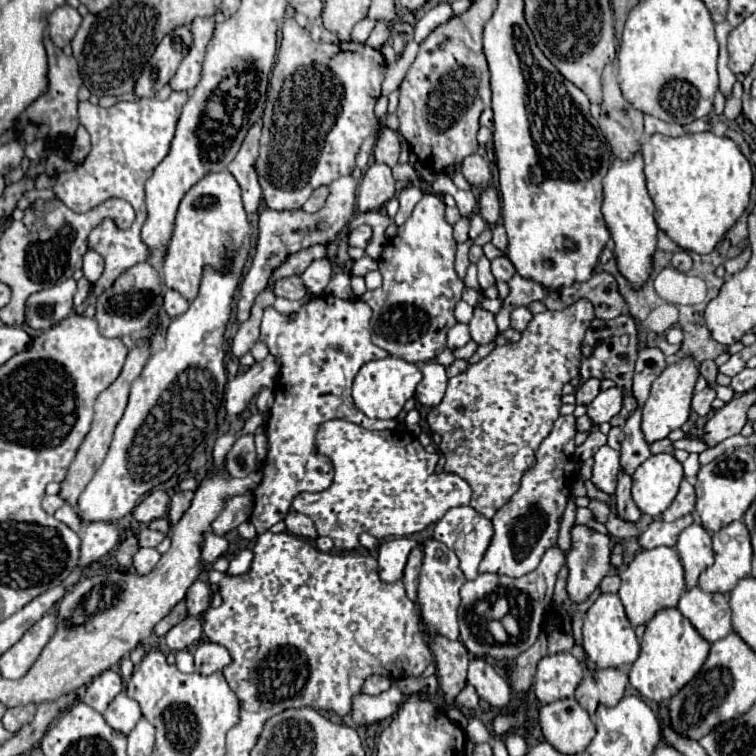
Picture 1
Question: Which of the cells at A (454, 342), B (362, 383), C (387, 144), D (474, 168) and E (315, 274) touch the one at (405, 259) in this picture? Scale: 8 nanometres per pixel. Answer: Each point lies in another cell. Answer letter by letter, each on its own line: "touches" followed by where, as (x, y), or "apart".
A: touches (447, 333)
B: touches (404, 359)
C: apart
D: apart
E: apart

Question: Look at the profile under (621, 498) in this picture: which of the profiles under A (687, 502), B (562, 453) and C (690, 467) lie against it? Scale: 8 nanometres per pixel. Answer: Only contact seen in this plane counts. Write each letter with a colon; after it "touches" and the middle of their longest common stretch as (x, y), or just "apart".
A: apart
B: apart
C: apart

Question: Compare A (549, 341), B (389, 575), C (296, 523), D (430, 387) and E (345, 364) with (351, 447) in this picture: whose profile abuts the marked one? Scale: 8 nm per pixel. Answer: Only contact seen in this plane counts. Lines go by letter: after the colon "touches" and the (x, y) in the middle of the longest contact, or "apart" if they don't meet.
A: touches (464, 481)
B: touches (395, 536)
C: touches (308, 517)
D: apart
E: touches (328, 457)

